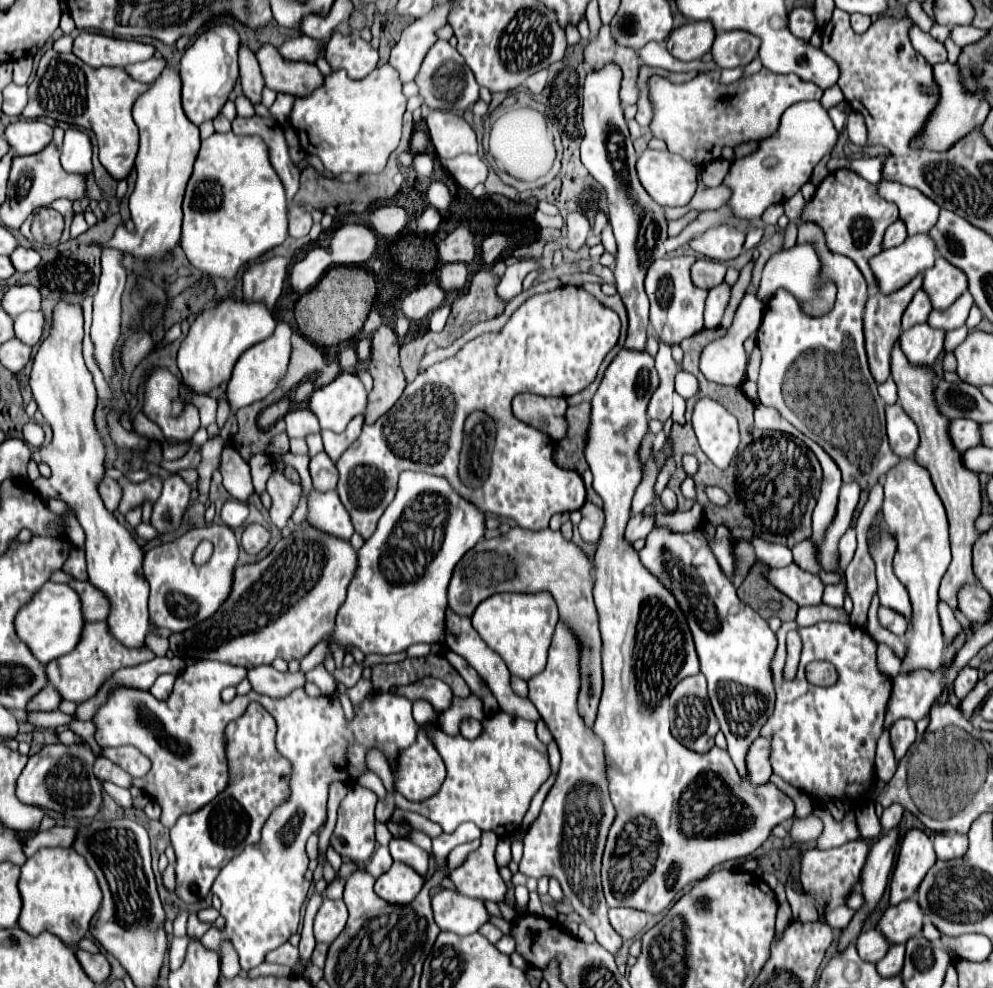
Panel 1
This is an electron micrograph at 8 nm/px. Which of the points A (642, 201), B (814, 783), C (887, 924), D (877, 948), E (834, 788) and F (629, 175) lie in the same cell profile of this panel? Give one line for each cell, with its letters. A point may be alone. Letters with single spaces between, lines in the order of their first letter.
A F
B E
C
D

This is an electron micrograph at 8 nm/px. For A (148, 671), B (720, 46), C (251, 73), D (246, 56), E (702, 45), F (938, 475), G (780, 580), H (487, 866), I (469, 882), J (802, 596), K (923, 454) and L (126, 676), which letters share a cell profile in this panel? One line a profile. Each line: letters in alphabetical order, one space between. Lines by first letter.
A L
B
C D
E
F K
G J
H I

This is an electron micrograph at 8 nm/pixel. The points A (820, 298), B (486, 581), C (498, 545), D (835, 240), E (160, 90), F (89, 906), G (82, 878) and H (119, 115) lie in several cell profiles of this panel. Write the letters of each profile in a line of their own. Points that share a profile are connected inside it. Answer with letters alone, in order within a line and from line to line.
A
B C
D
E
F G
H

